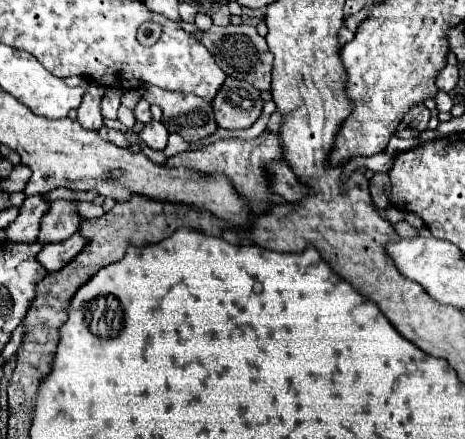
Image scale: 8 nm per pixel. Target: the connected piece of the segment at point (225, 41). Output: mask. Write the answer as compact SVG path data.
M213 24L209 30L195 30L197 40L213 54L215 62L219 64L219 68L233 78L241 78L249 84L253 84L255 88L263 90L271 90L271 66L273 66L273 56L267 48L267 42L263 36L257 34L257 30L253 26L247 24L227 24L227 26L217 26Z

